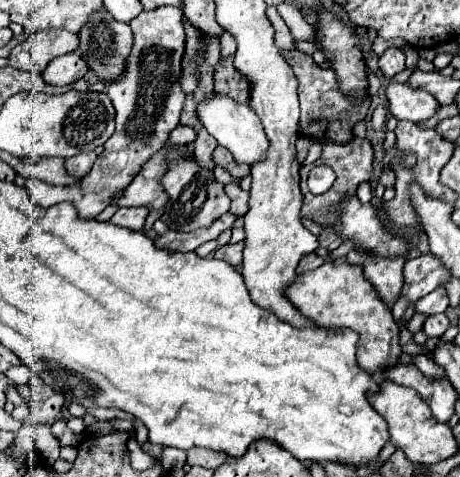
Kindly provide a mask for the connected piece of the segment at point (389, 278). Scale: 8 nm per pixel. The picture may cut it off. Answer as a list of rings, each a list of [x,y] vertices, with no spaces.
[[[366,253],[364,259],[364,277],[372,283],[372,287],[376,289],[378,297],[392,307],[396,303],[396,299],[400,297],[402,291],[402,267],[406,263],[406,257],[378,257],[376,253]]]

